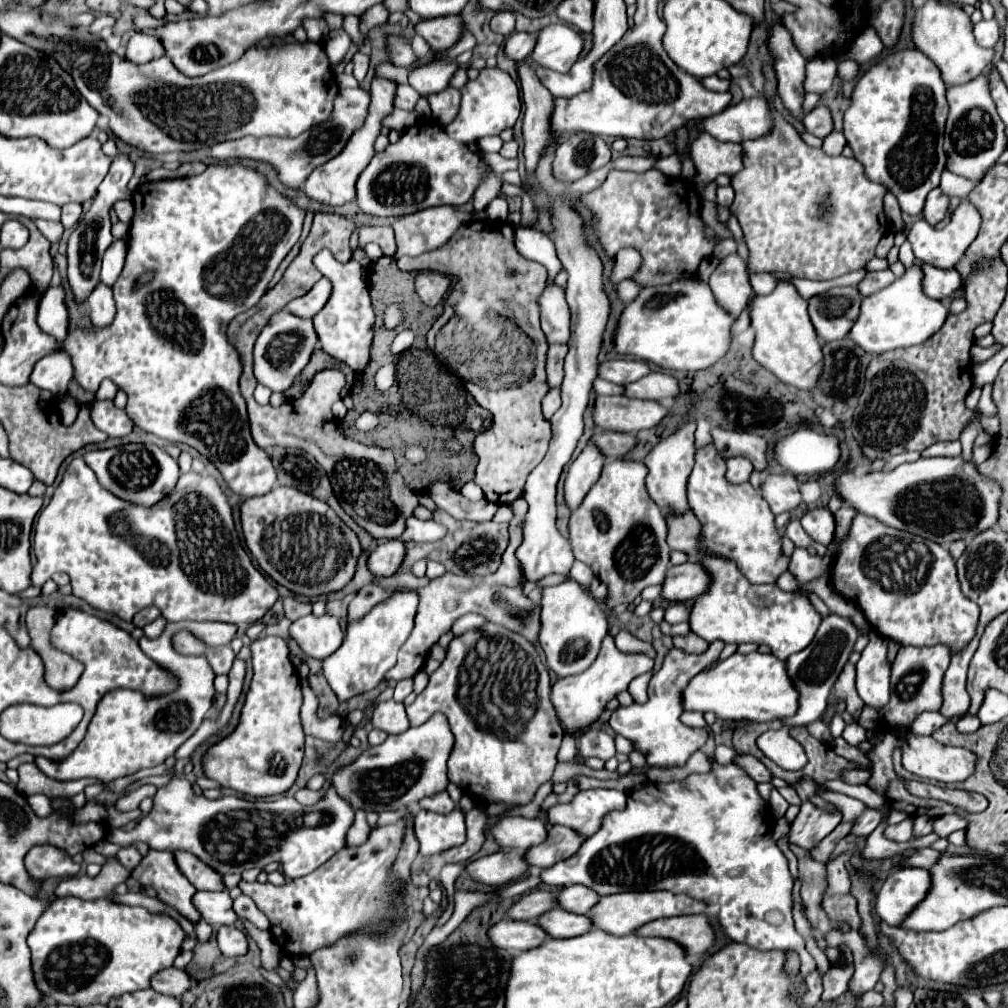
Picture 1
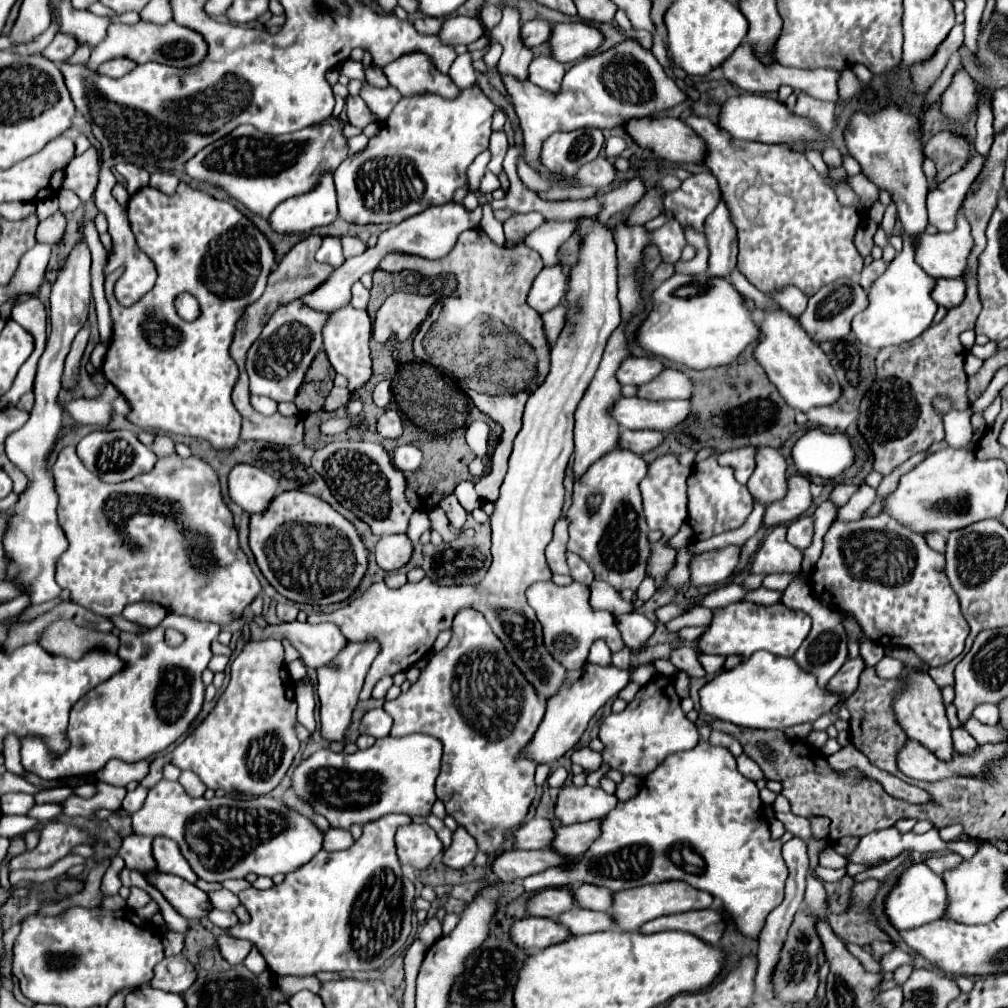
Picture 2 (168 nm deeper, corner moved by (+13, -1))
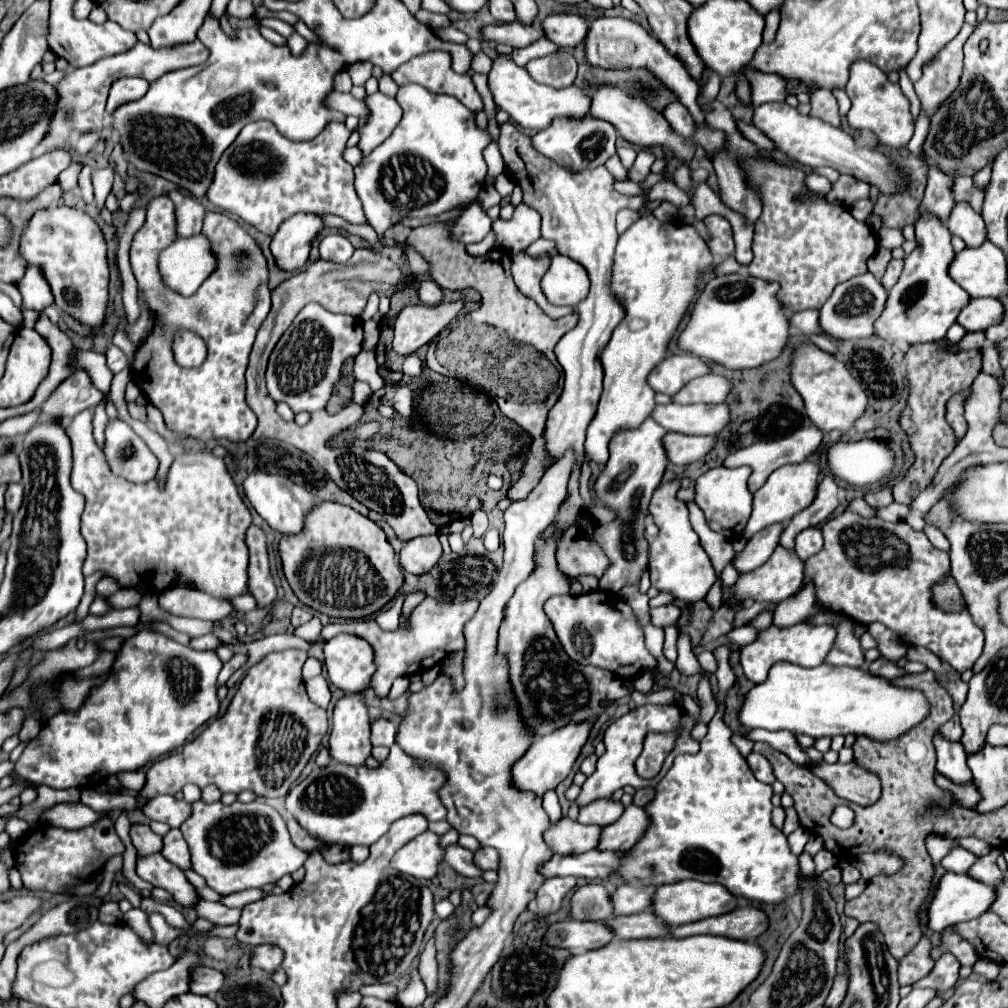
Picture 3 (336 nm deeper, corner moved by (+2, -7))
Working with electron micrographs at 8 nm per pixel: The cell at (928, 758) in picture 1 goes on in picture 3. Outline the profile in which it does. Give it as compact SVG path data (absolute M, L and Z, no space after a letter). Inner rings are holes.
M937 772L937 774L935 774L935 782L937 782L939 788L949 790L961 806L973 808L975 804L979 804L979 790L975 788L975 782L973 782L973 780L967 782L967 784L955 784L955 782L947 780L945 776L941 776L941 774Z

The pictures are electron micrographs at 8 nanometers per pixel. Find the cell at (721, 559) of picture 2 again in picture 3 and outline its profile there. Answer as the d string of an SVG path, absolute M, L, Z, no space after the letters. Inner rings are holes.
M771 524L767 528L763 528L761 532L757 532L747 546L743 548L743 552L735 554L735 558L731 560L733 568L743 574L743 572L751 572L755 568L759 568L763 562L769 560L769 556L773 554L775 546L779 544L779 536L781 536L783 524Z

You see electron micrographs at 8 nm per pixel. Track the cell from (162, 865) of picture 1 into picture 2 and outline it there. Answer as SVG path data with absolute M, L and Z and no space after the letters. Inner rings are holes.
M130 834L122 840L118 854L124 858L126 866L138 870L142 874L156 870L156 862L152 858L152 838Z

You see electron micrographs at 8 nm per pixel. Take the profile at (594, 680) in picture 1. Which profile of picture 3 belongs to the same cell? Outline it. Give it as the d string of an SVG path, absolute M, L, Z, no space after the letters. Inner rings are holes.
M595 716L595 720L583 720L583 724L567 724L567 728L559 728L559 732L551 732L547 736L541 736L539 740L535 740L533 746L523 754L523 758L519 758L515 762L515 766L511 770L515 788L531 790L537 796L543 796L547 790L553 790L559 782L563 782L567 778L567 774L571 772L575 760L579 758L579 752L585 746L595 722L597 722L597 716Z

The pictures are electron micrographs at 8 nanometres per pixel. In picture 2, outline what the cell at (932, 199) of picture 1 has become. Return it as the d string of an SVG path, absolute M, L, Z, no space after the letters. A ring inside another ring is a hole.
M976 154L976 158L966 168L952 174L952 178L946 178L936 190L930 190L928 220L940 232L952 232L956 228L958 208L960 208L970 184L974 182L976 174L982 170L982 164L984 164L984 156Z

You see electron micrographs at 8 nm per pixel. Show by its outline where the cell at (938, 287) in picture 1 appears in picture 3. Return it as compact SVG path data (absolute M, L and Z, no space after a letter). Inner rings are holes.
M971 298L971 304L959 312L957 322L967 332L985 332L991 324L1001 320L1003 306L997 298Z

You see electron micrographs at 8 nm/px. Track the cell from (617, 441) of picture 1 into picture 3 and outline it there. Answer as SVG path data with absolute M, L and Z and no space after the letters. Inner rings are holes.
M665 434L663 448L671 464L685 466L701 460L715 444L715 436L685 436L685 434Z

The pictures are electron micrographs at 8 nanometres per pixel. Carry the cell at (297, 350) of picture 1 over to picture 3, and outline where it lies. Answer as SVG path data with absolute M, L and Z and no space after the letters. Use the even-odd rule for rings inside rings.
M307 304L293 324L285 330L277 346L273 348L265 372L269 396L275 402L287 402L293 412L317 412L323 410L333 384L341 376L341 366L347 358L353 358L361 350L363 322L347 314L333 314L321 304Z

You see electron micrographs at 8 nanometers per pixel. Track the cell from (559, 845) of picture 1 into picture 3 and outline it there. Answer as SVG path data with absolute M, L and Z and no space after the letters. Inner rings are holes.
M631 804L625 808L621 818L601 830L601 838L597 850L623 850L627 852L647 828L649 818L643 808Z

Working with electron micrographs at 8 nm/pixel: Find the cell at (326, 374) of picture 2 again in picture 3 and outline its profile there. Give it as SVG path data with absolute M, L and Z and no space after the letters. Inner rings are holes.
M349 358L345 364L343 364L343 376L339 378L339 382L335 384L335 392L327 404L327 410L329 412L337 412L341 406L349 404L351 402L351 386L353 386L353 360Z

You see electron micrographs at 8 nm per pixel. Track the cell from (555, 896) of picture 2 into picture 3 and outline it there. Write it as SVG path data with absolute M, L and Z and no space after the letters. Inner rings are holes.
M585 884L571 896L571 918L605 922L613 918L609 892L601 884Z

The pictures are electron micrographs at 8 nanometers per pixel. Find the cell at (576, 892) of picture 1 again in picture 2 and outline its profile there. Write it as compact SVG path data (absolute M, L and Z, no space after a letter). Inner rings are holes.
M580 884L574 890L574 896L576 896L580 908L588 908L588 910L610 910L612 908L614 892L612 890L606 890L602 886Z

